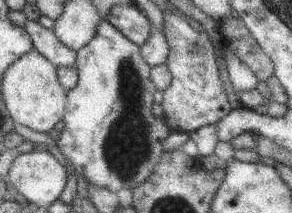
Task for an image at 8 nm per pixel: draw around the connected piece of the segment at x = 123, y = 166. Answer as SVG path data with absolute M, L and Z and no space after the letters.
M103 18L101 22L97 23L97 31L95 31L88 44L76 50L75 70L78 76L77 84L71 90L66 91L65 114L61 118L64 125L63 130L59 132L58 138L55 140L55 146L61 151L63 157L71 162L73 169L75 169L75 175L83 176L89 185L97 186L113 193L116 193L121 188L132 190L135 186L142 184L151 175L155 164L163 154L163 140L170 134L170 130L164 120L155 116L151 111L153 103L152 94L156 88L150 81L150 66L141 57L139 45L125 38L123 33L119 32Z

